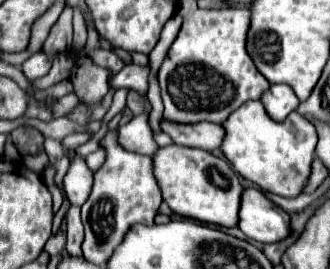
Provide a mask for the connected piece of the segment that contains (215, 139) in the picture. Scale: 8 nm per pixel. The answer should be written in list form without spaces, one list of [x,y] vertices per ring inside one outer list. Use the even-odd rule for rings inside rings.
[[[162,120],[162,130],[170,134],[174,144],[202,150],[218,150],[224,140],[224,126],[214,122],[198,122],[198,124],[172,124]]]

